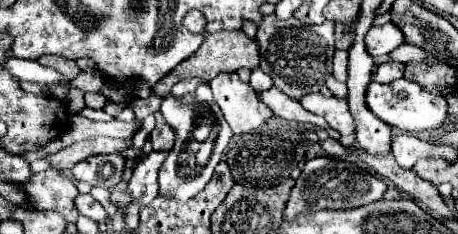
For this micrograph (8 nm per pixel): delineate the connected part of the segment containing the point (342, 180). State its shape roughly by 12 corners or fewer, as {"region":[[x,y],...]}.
{"region":[[317,156],[297,178],[285,216],[359,208],[385,180],[353,162]]}

